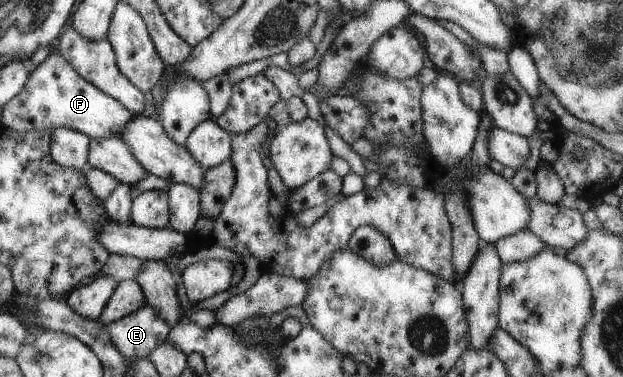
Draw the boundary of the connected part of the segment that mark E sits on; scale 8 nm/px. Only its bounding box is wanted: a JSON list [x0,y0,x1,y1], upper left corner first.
[105,302,169,359]

